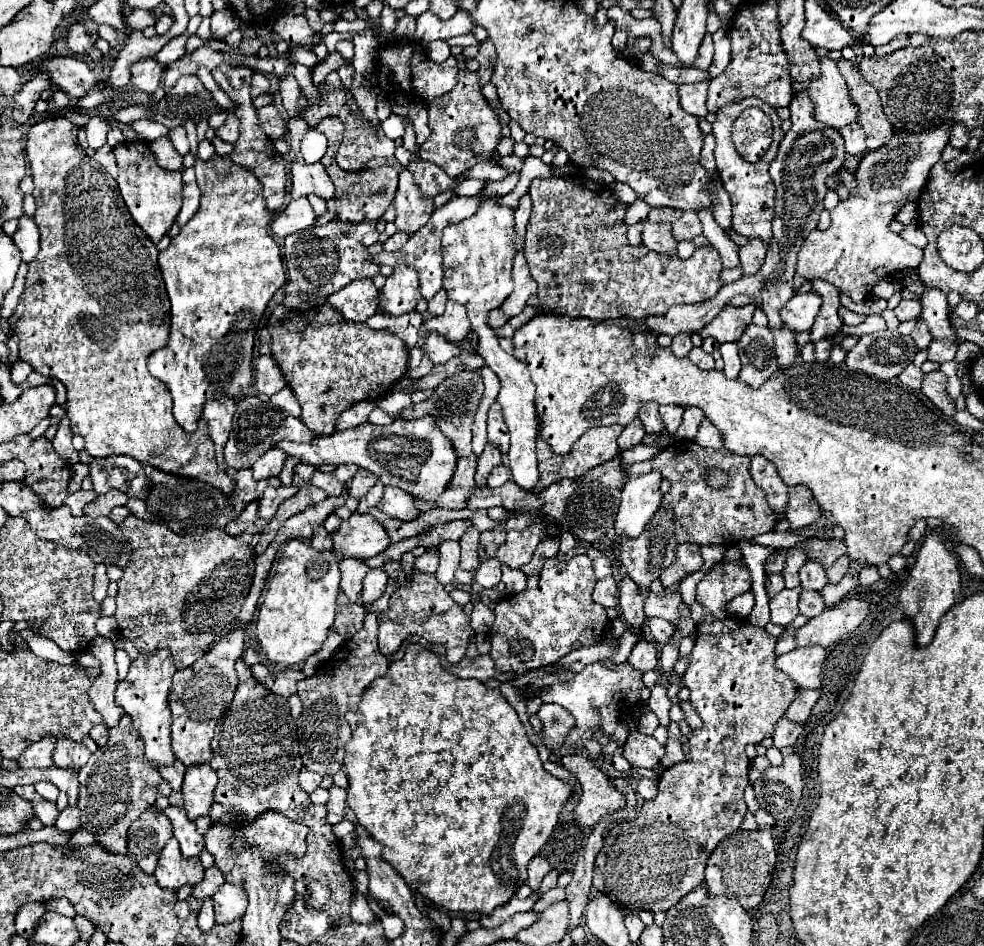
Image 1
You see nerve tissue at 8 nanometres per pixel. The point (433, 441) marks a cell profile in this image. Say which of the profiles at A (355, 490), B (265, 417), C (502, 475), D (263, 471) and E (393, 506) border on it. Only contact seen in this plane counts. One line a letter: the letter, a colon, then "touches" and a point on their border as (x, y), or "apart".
A: touches (370, 472)
B: touches (295, 441)
C: apart
D: touches (282, 450)
E: touches (401, 489)

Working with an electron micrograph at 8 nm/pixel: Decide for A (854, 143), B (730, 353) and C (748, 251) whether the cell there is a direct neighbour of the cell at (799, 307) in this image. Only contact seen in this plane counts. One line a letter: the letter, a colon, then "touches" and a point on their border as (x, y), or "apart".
A: apart
B: apart
C: apart

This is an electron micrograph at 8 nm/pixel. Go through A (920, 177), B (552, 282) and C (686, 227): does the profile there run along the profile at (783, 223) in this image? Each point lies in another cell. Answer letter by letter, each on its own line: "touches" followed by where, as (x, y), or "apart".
A: touches (800, 249)
B: touches (679, 304)
C: apart

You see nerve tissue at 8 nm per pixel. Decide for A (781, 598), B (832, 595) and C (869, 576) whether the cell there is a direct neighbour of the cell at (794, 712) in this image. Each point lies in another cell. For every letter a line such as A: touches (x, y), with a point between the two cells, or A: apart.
A: apart
B: apart
C: apart

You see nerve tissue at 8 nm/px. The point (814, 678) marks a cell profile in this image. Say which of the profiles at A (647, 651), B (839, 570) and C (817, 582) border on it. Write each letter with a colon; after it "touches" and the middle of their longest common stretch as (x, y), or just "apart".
A: apart
B: apart
C: apart

